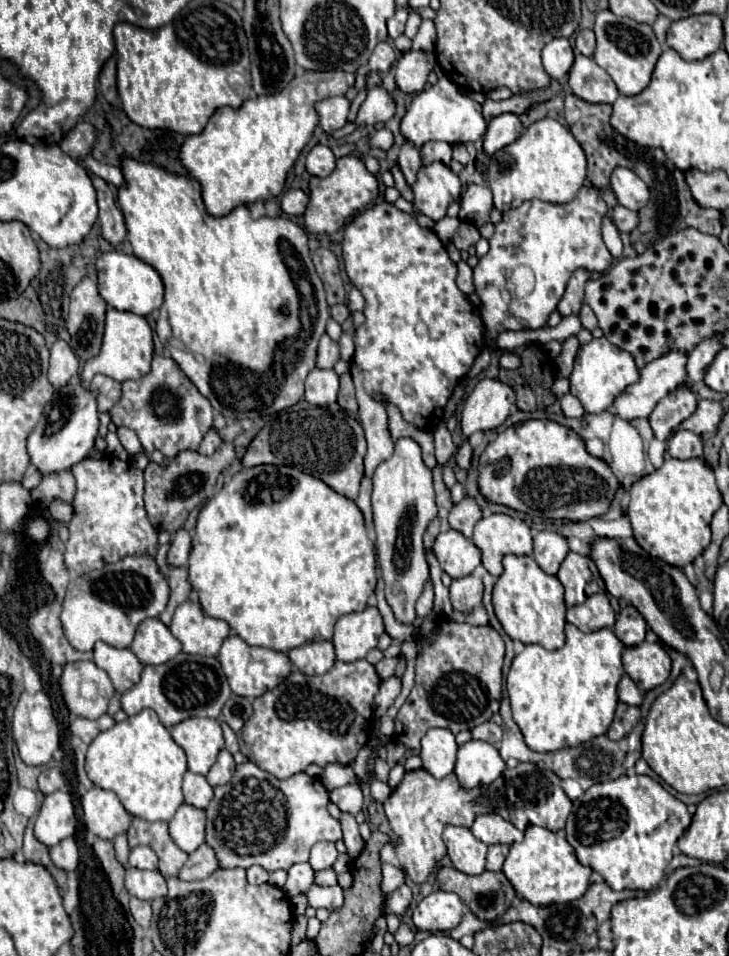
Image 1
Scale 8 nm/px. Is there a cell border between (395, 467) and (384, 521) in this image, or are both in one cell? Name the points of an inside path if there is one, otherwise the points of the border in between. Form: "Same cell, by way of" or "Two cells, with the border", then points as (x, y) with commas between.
Same cell, by way of (396, 495)

